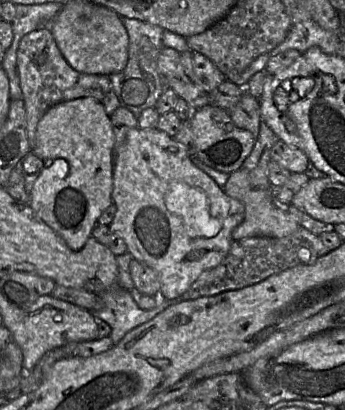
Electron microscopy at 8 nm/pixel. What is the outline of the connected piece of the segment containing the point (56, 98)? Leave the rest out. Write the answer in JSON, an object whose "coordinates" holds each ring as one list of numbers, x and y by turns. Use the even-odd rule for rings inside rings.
{"coordinates":[[40,28,22,37,17,50,17,69,25,103,26,130,31,152,37,125,48,109,58,103,83,97,92,97,102,102,112,90,110,76,75,70,62,55,49,28]]}

